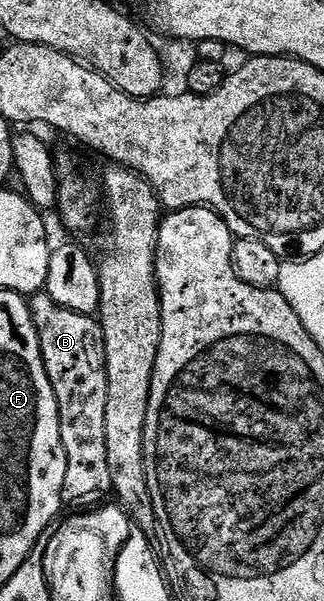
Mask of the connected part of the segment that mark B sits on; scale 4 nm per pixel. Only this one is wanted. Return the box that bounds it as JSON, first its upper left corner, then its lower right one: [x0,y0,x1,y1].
[31,292,107,418]

